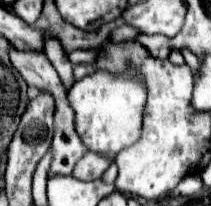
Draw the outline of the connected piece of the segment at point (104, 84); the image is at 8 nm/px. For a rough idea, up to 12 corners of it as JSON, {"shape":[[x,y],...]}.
{"shape":[[134,66],[96,70],[68,100],[88,150],[138,140],[146,88]]}

